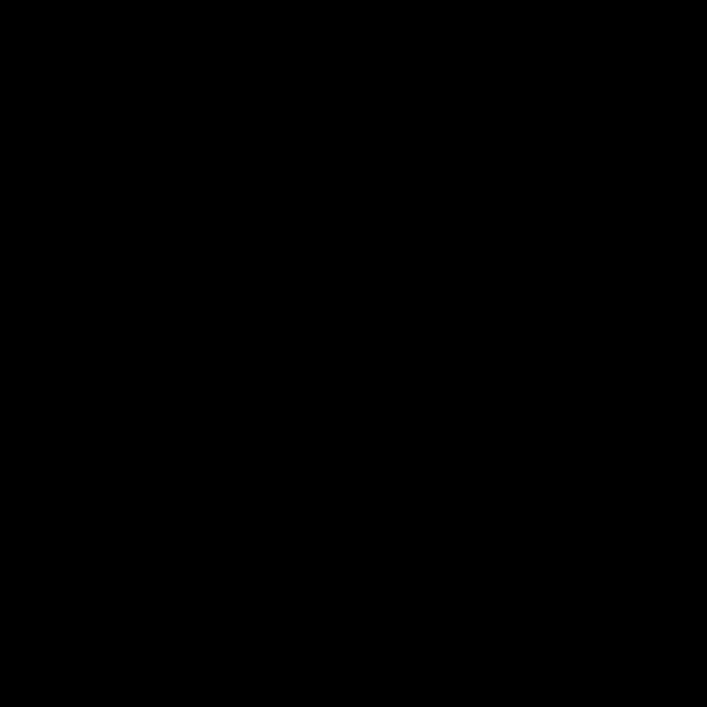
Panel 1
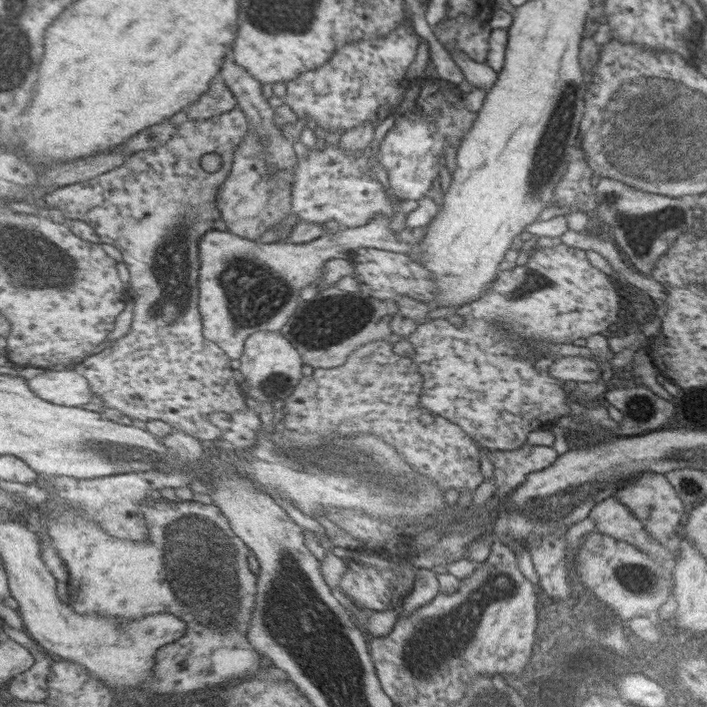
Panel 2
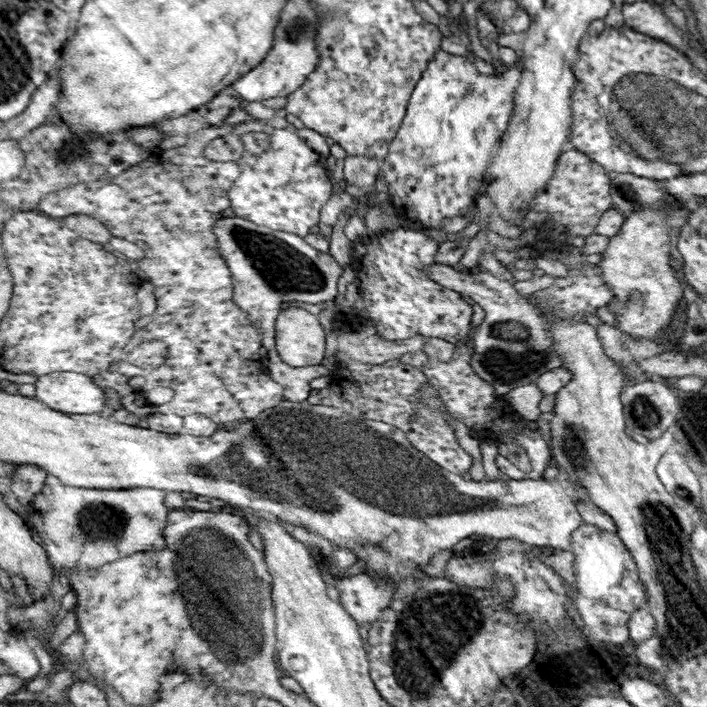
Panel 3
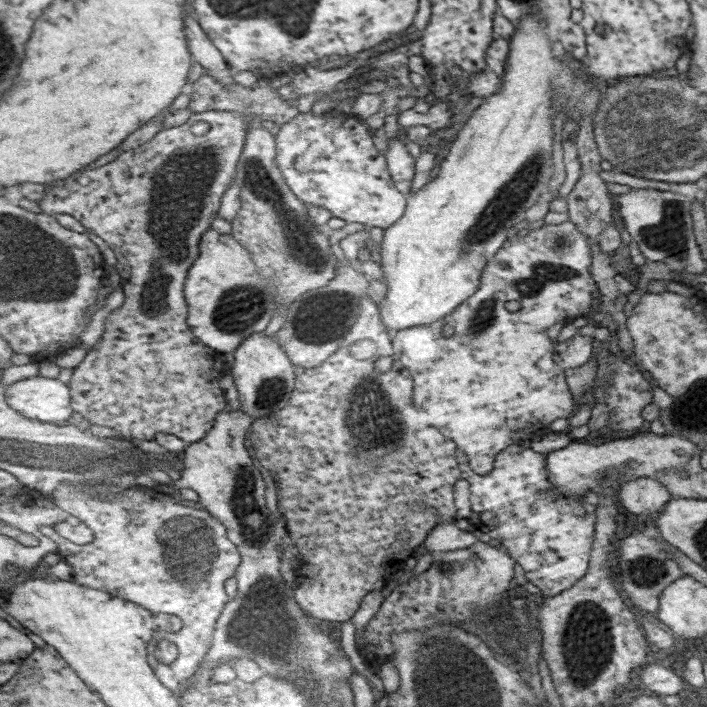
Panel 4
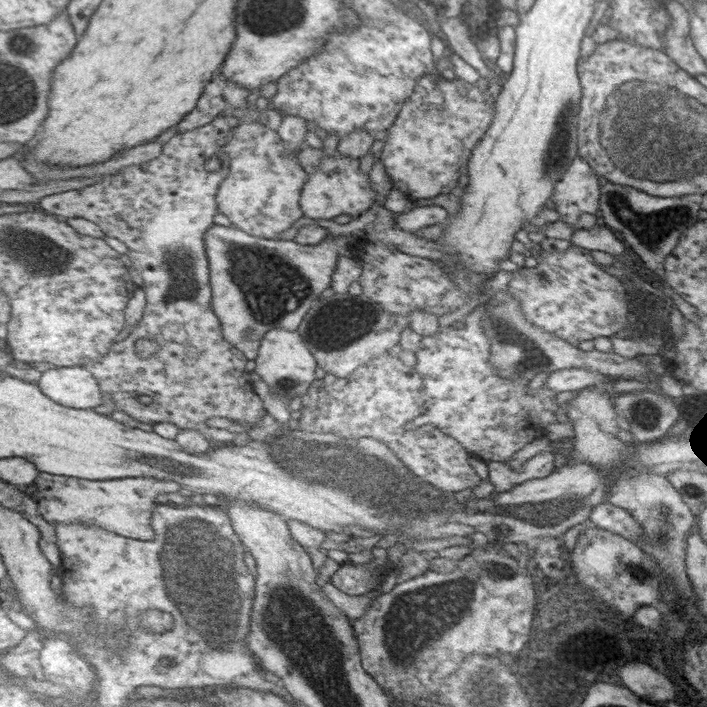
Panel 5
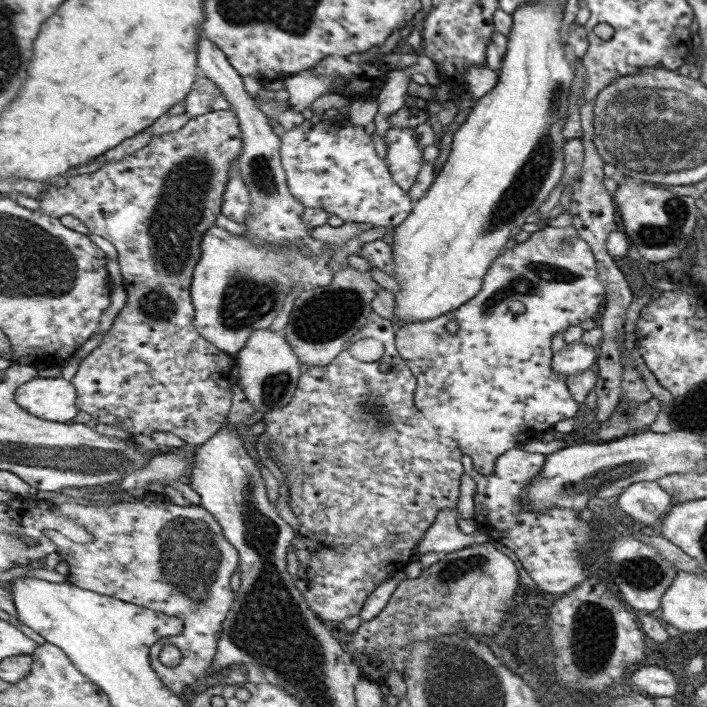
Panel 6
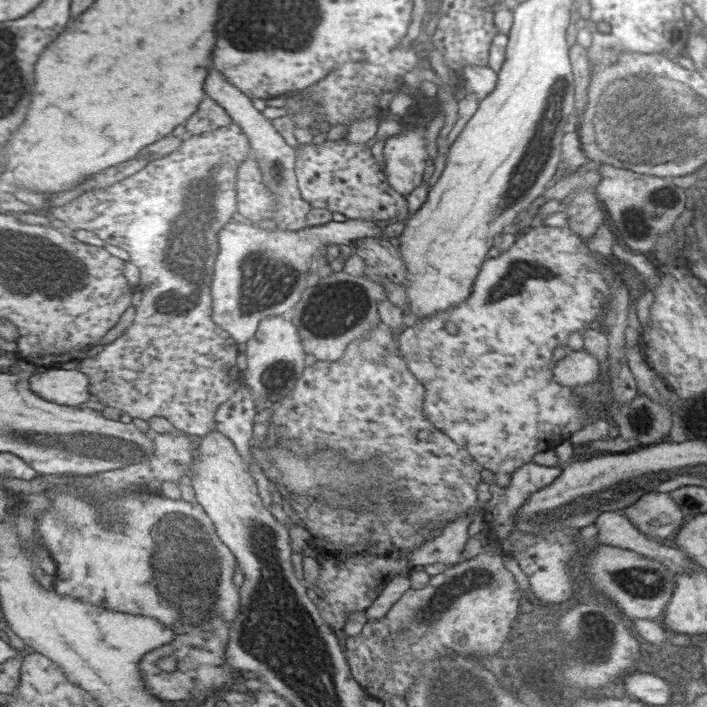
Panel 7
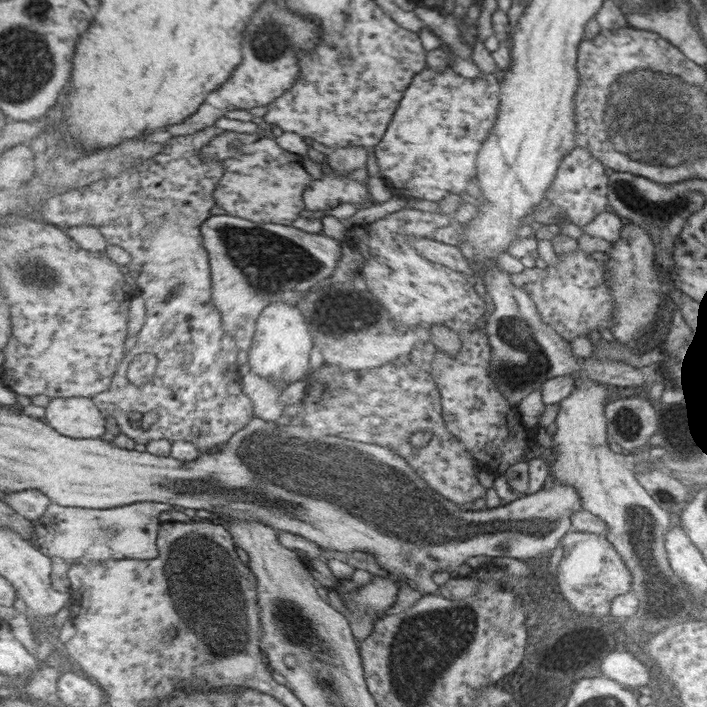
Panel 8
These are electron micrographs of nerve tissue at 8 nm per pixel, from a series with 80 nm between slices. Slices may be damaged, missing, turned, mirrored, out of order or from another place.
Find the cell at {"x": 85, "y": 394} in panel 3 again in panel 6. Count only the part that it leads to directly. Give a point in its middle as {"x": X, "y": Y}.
{"x": 54, "y": 399}

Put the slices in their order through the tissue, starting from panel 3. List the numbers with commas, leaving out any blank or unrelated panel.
3, 8, 5, 2, 7, 6, 4

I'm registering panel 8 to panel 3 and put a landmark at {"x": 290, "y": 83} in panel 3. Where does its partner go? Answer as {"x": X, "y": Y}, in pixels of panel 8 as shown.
{"x": 266, "y": 97}

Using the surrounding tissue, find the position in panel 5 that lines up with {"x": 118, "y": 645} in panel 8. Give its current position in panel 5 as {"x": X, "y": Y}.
{"x": 109, "y": 625}

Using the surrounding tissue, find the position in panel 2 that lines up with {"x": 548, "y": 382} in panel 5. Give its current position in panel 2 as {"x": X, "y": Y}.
{"x": 548, "y": 374}

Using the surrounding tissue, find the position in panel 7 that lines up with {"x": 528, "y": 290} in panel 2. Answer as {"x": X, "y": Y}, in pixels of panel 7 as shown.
{"x": 517, "y": 282}

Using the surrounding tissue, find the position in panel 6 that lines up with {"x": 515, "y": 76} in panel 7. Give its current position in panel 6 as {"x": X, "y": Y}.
{"x": 515, "y": 74}

